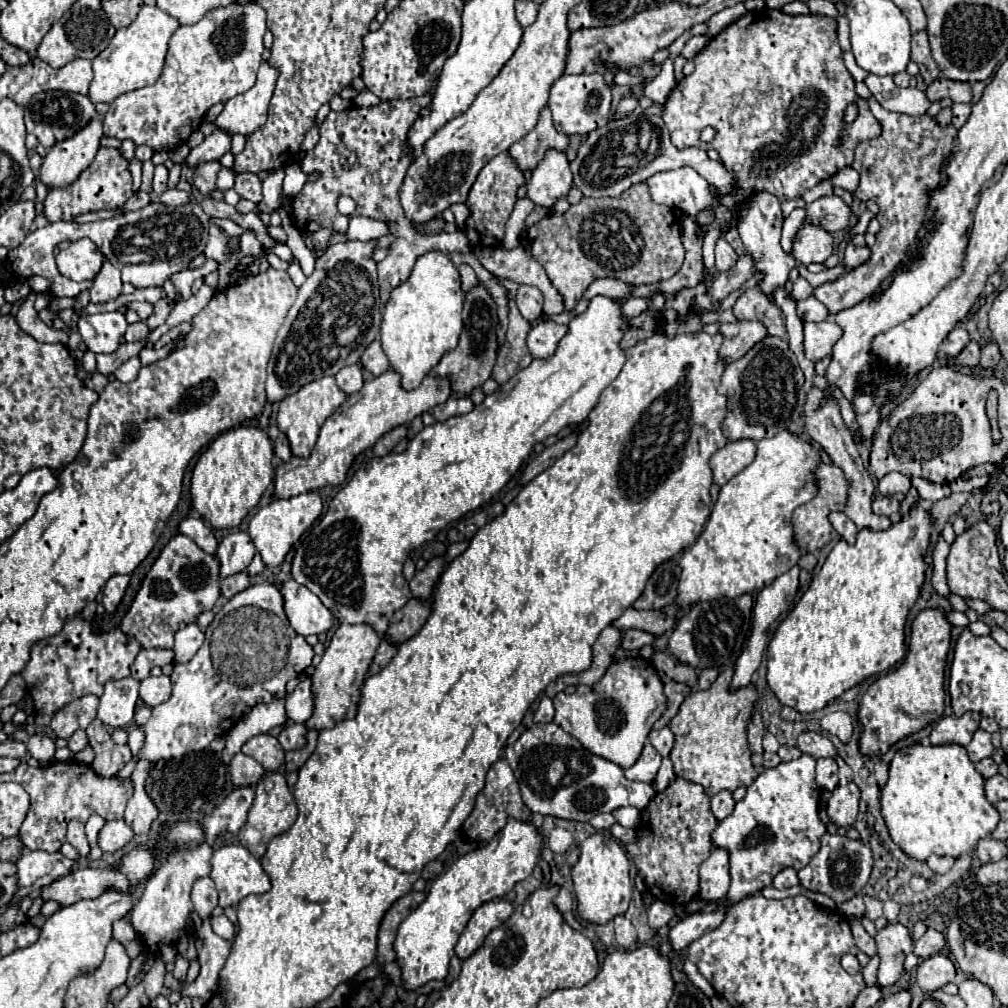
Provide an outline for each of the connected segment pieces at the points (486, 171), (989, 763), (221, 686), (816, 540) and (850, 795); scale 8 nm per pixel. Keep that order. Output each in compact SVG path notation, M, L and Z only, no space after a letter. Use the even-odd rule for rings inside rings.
M501 152L497 154L491 162L487 162L483 166L483 170L479 172L471 192L469 192L469 200L467 206L471 210L471 216L467 218L467 226L465 226L465 234L471 238L473 246L499 246L505 234L505 222L509 220L515 200L517 200L517 190L519 186L525 184L525 176L523 170L515 164L515 160L509 156L509 152Z
M983 758L981 762L975 764L975 768L983 778L991 778L997 774L997 764L993 762L993 758Z
M255 582L247 590L235 594L231 600L227 600L215 614L215 620L205 630L205 644L199 648L199 652L187 662L187 664L175 664L171 682L173 682L173 694L167 702L153 708L153 714L141 730L145 732L145 744L137 754L137 760L147 760L149 764L157 764L159 760L171 760L171 758L183 758L189 750L199 752L207 748L217 736L223 736L231 726L235 726L243 714L247 714L253 706L265 702L275 702L285 696L285 684L299 676L307 666L311 666L313 660L313 648L305 642L303 636L295 634L291 630L287 616L283 612L283 598L279 594L279 588L275 584ZM219 622L227 622L227 634L225 642L221 644L221 662L215 664L211 656L211 636L213 630L219 626Z
M821 464L819 470L815 472L815 476L819 480L819 494L811 502L795 508L795 512L793 512L795 540L797 540L799 548L801 548L801 552L815 552L821 546L825 546L829 540L833 540L835 530L833 530L831 522L829 522L829 514L831 512L843 512L845 504L847 504L847 494L849 494L849 480L845 478L843 470L839 470L839 466Z
M847 782L833 790L833 796L827 804L827 814L835 826L851 828L857 818L857 808L859 808L859 788L853 782Z

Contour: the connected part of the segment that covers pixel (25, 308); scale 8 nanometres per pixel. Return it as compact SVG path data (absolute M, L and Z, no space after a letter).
M31 292L31 296L21 304L19 308L19 314L17 314L17 324L23 332L27 332L29 336L33 336L37 342L43 342L43 344L67 344L69 342L69 336L61 330L53 330L49 328L35 312L33 308L33 298L35 294Z

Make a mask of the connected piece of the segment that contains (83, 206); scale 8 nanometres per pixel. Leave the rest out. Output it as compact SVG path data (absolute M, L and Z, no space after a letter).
M101 148L97 152L95 160L89 164L89 168L83 170L73 184L61 186L61 188L49 188L49 194L43 202L43 206L45 206L45 216L49 222L73 220L75 216L85 214L85 212L121 208L131 194L133 194L133 190L131 190L129 160L125 160L121 150L117 150L117 148Z

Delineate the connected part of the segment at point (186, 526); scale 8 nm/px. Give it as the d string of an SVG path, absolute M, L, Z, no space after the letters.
M185 518L181 524L179 524L179 532L189 536L201 550L205 550L207 554L215 556L215 550L217 550L217 538L213 536L211 528L205 524L205 520L201 518Z

